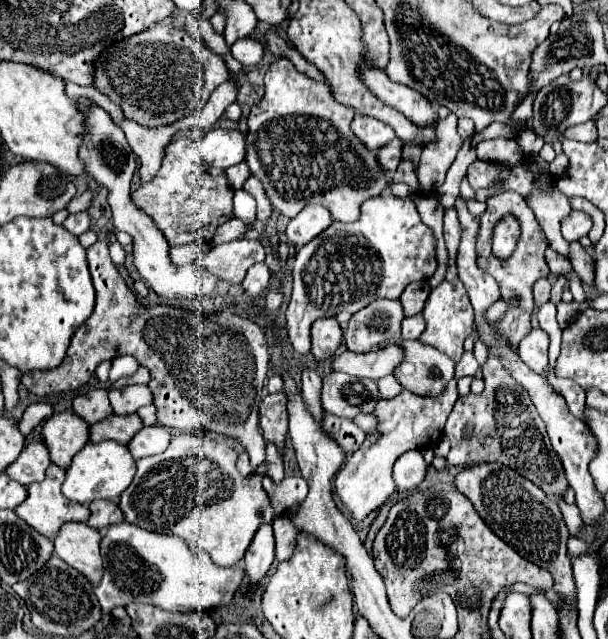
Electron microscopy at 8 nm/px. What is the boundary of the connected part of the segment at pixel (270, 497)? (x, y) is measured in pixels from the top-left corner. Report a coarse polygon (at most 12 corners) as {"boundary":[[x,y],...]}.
{"boundary":[[175,435],[137,461],[125,521],[237,565],[303,477],[243,477],[239,453]]}

